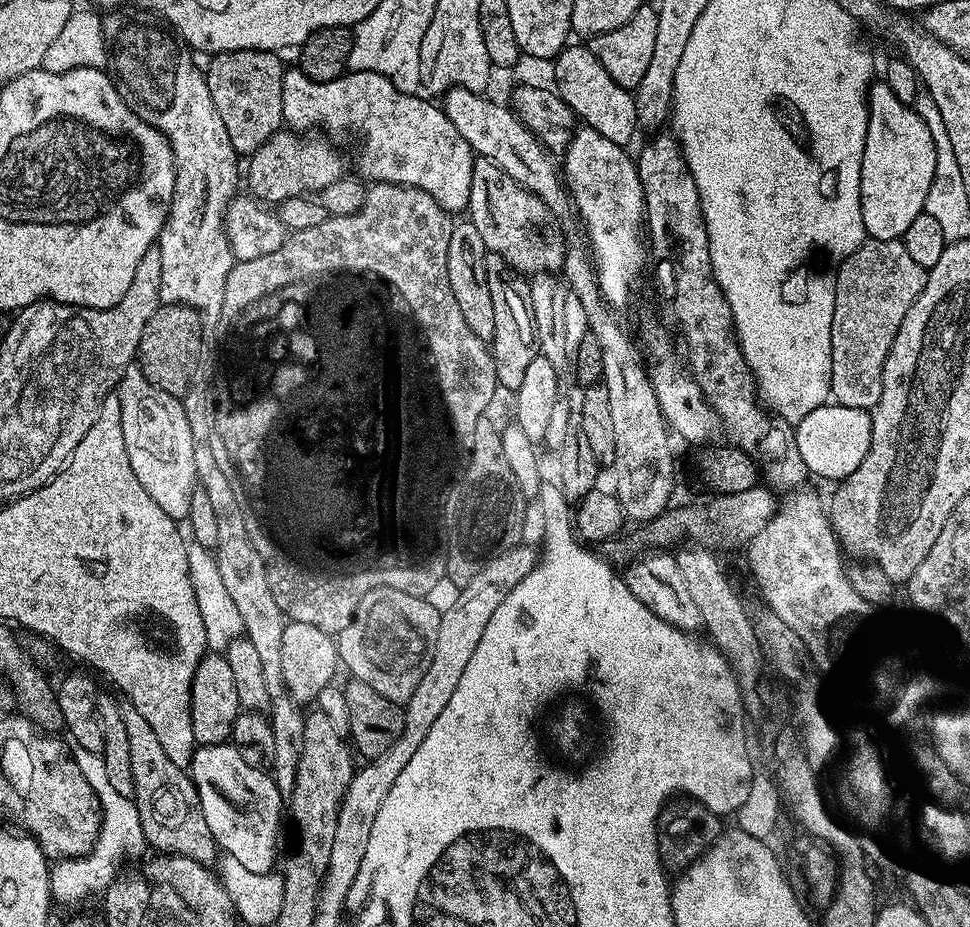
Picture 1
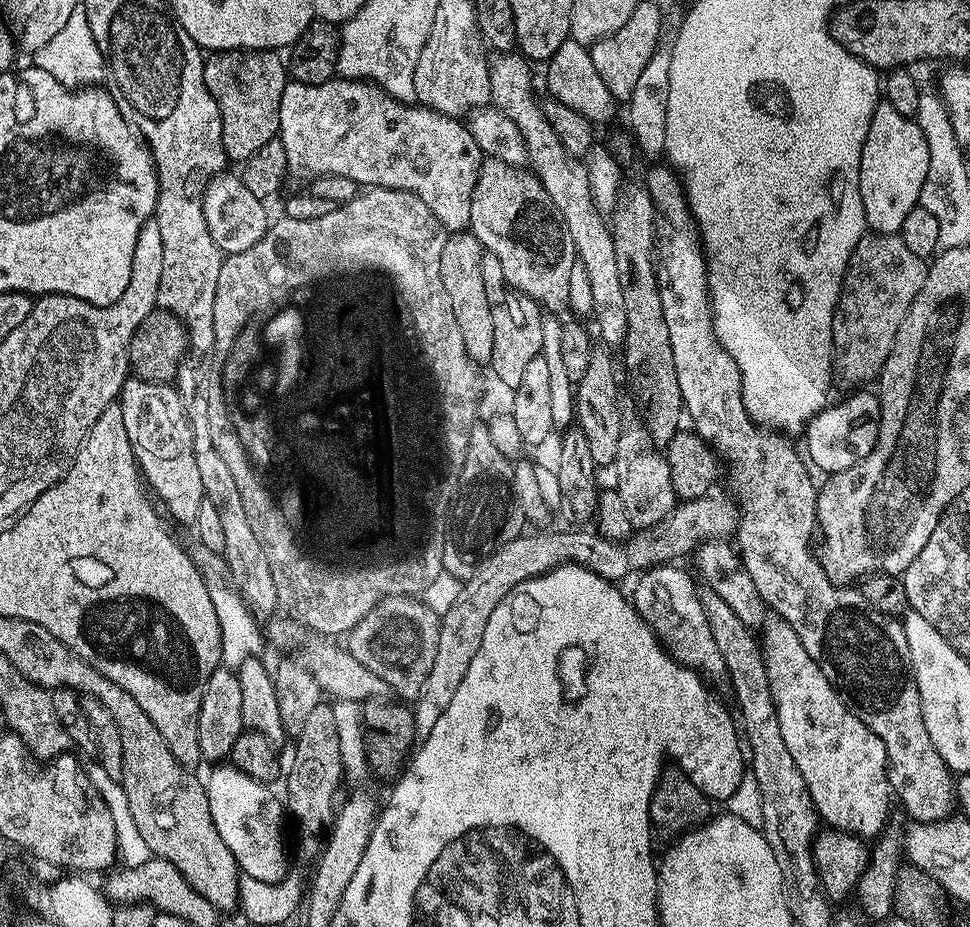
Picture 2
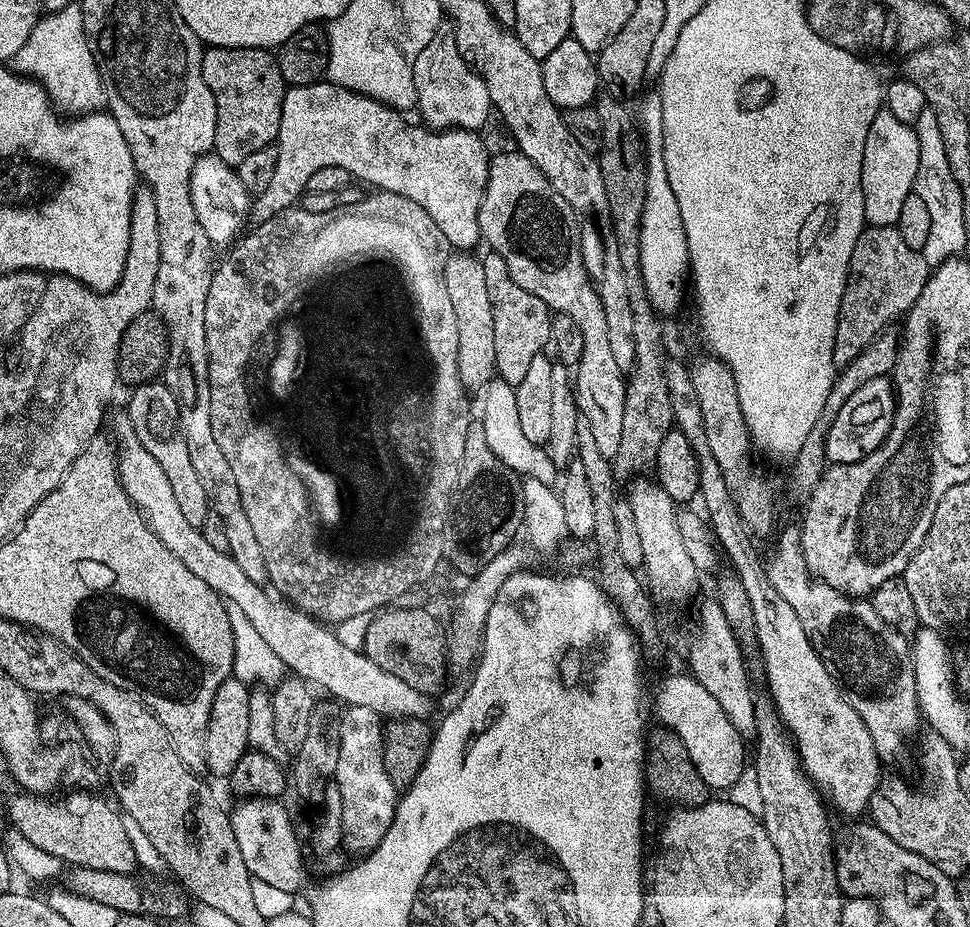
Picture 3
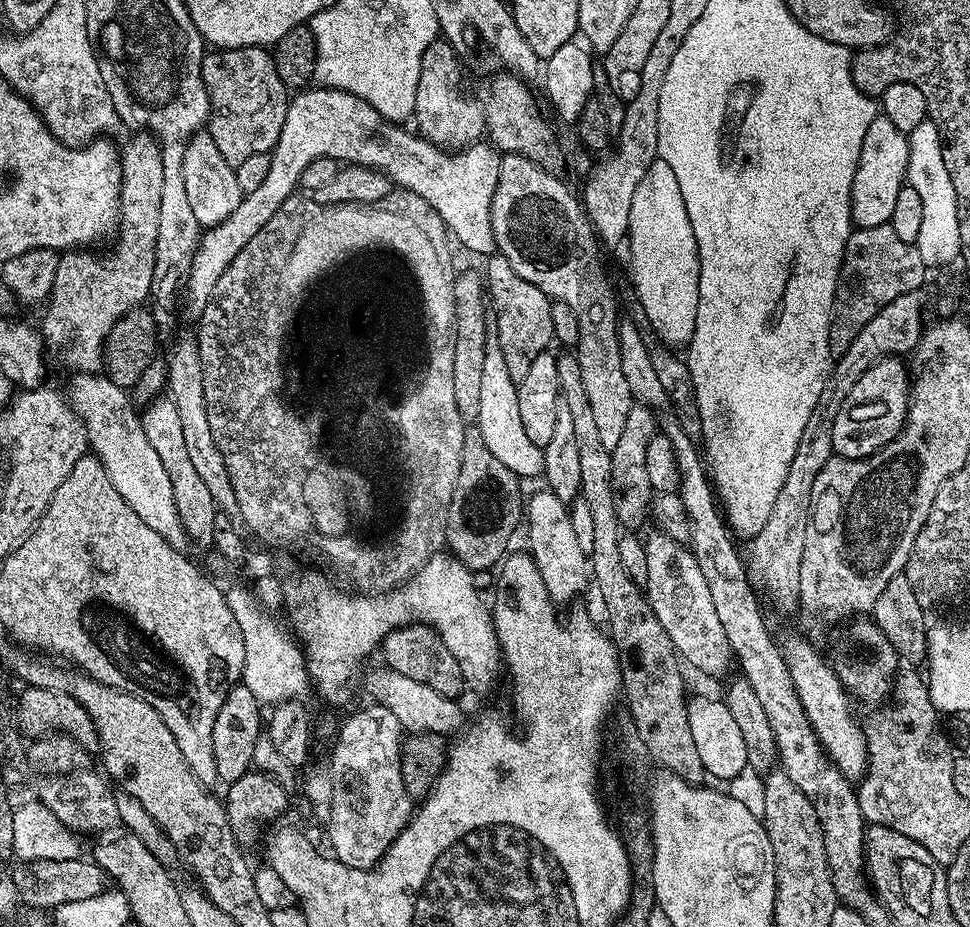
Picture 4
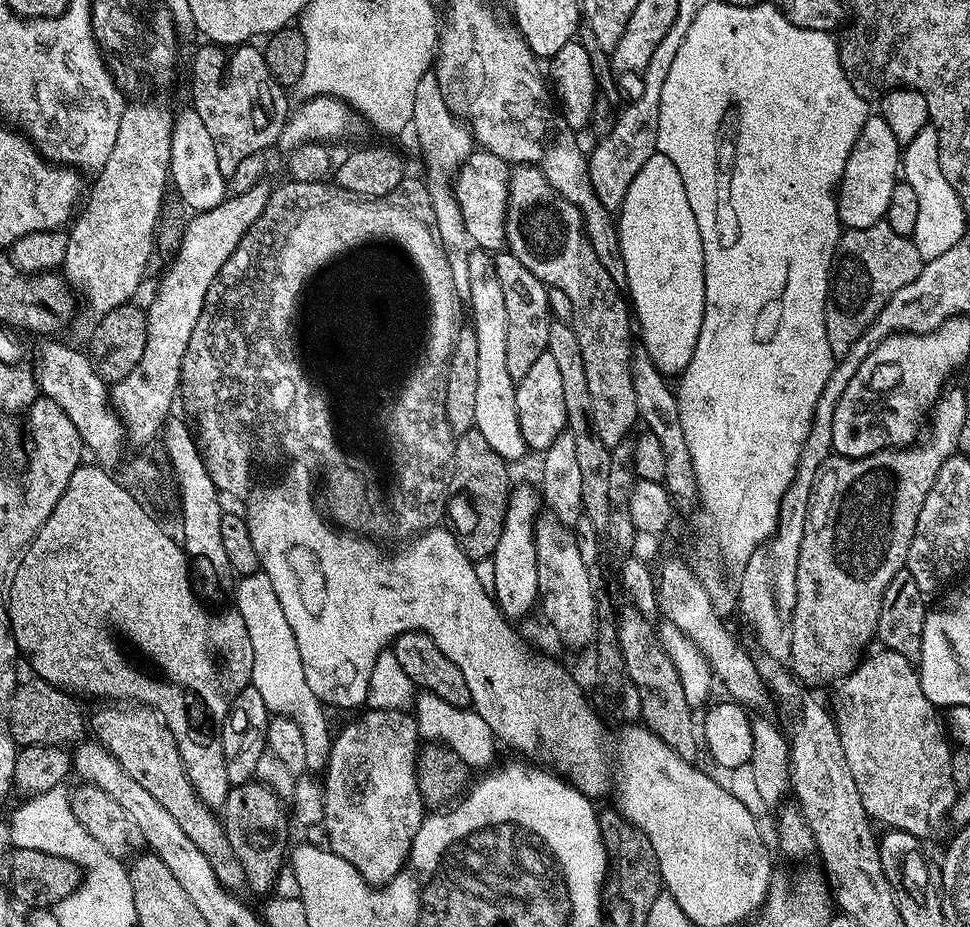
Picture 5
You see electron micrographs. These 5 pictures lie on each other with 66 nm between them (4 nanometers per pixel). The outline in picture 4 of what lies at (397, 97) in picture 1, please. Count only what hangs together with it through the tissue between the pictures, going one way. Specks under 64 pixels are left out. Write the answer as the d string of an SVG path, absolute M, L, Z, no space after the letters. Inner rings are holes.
M309 86L297 91L288 101L286 122L282 122L282 134L278 134L278 142L272 147L270 153L270 170L266 170L266 178L259 183L258 190L247 193L241 198L234 214L227 216L221 224L203 229L196 253L190 262L186 281L188 308L193 314L203 312L226 266L230 266L238 250L242 250L242 246L246 246L246 242L250 242L250 238L254 238L254 234L258 234L258 230L262 230L262 226L270 222L270 218L280 209L282 202L297 191L302 178L302 170L306 170L306 166L318 158L330 158L344 164L357 164L372 168L375 172L388 177L397 189L418 194L418 198L424 198L426 202L430 202L430 206L436 211L438 218L442 218L445 228L448 229L455 243L457 240L466 251L477 252L481 258L487 258L496 252L490 206L494 202L494 186L498 186L500 157L501 153L488 142L477 142L459 150L438 148L419 134L411 136L404 126L380 116L378 110L370 106L370 102L346 90Z

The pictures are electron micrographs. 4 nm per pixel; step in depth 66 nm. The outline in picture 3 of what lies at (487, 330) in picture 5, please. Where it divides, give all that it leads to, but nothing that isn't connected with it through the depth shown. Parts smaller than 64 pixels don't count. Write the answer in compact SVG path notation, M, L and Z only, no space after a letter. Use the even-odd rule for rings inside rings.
M493 378L487 388L483 389L483 396L484 409L478 412L478 419L482 422L482 426L486 426L486 442L490 450L494 450L495 456L502 458L502 462L506 462L506 466L510 466L510 470L517 476L555 485L558 480L558 467L541 445L530 442L530 438L526 438L526 433L518 422L516 389L502 379Z

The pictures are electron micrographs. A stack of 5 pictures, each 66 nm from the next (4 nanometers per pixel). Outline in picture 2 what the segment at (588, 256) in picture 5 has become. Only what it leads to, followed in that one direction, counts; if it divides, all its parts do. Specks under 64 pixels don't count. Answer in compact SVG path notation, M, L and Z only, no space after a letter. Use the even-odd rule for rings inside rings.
M489 156L481 159L480 169L478 170L478 182L474 186L474 198L470 202L470 231L476 235L485 252L494 254L494 258L498 258L498 262L502 262L502 274L506 274L506 282L511 288L517 288L519 292L525 292L537 304L545 309L550 308L548 310L552 310L552 307L560 308L563 306L564 308L568 304L572 274L578 267L576 247L570 238L570 230L566 226L558 206L554 206L554 202L550 198L550 194L542 186L542 182L527 167L507 164L504 161L500 161L498 157ZM593 351L588 357L586 370L578 377L575 385L575 423L586 434L590 442L591 457L594 458L597 469L604 470L604 467L615 465L618 454L618 438L622 427L620 420L620 388L616 385L616 368L612 365L612 356L608 352Z

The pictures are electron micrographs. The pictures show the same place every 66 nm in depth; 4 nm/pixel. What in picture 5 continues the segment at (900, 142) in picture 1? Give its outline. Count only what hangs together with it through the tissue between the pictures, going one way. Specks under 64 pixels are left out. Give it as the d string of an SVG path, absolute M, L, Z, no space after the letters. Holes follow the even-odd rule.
M879 114L869 115L868 121L858 134L858 142L854 142L854 150L846 162L846 170L842 174L840 187L836 194L840 222L845 229L874 226L884 220L886 206L890 206L890 193L894 190L902 172L901 155L902 145L883 118Z

